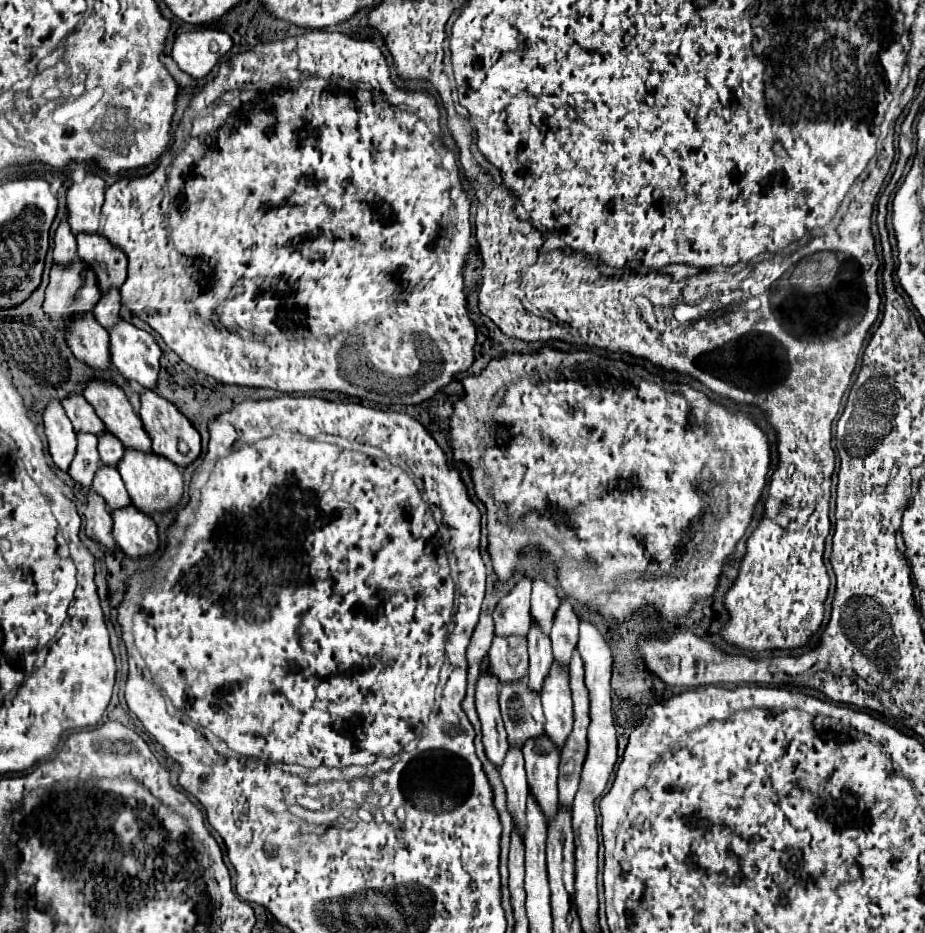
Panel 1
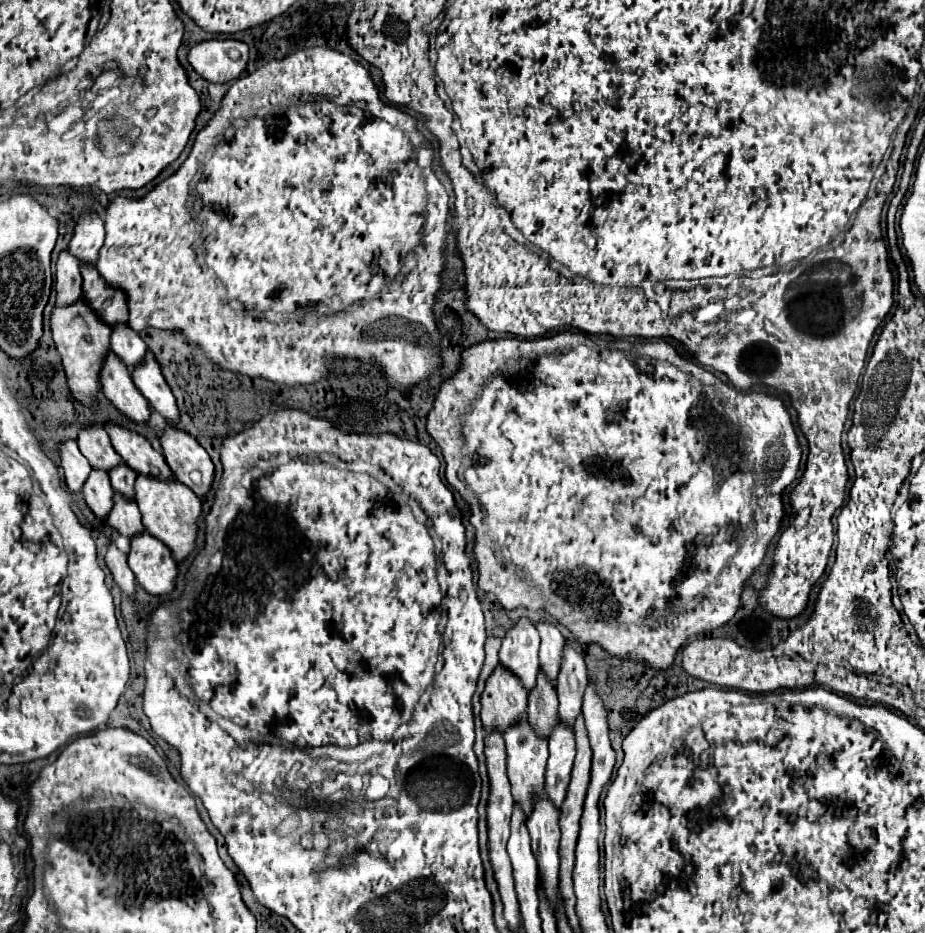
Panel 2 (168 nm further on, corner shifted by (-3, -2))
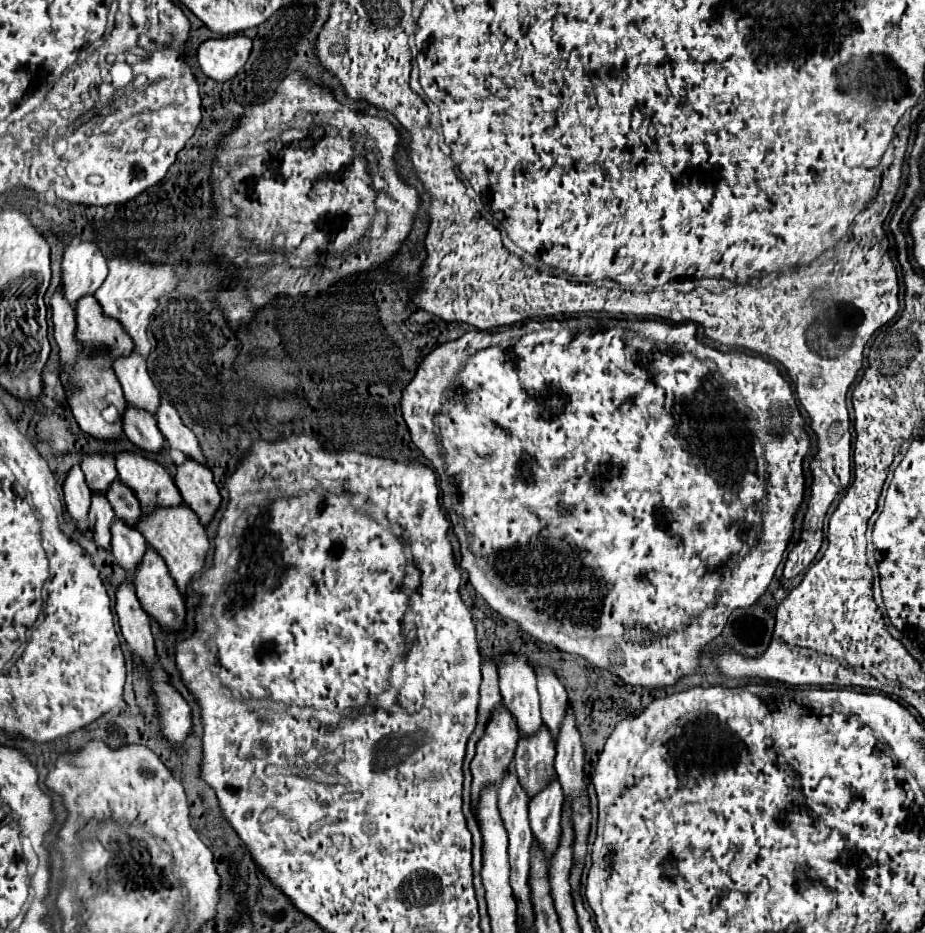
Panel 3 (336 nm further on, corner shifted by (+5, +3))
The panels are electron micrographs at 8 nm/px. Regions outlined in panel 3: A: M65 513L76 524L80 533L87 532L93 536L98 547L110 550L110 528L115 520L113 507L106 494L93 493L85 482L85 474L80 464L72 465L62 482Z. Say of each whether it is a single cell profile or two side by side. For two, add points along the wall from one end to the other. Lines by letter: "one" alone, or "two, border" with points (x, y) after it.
A: two, border (92, 492), (87, 512), (89, 528)

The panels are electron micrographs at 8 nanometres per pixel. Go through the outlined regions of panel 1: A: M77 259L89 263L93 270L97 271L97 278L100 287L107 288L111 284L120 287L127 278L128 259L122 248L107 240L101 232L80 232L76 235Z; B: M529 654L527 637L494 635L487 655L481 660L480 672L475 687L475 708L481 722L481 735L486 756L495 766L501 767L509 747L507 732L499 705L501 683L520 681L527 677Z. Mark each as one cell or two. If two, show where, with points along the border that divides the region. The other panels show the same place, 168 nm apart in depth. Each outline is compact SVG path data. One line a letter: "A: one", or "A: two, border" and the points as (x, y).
A: one
B: two, border (487, 655), (487, 670), (500, 683)

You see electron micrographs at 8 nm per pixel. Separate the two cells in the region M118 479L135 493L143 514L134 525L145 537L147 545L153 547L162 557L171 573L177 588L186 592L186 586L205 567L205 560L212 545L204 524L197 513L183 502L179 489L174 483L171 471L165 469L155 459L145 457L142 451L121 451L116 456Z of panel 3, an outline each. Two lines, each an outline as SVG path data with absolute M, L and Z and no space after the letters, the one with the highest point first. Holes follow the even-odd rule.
M121 451L116 456L118 479L135 493L142 512L155 507L172 507L183 503L171 471L155 459L145 457L142 451Z
M185 502L172 507L155 507L153 511L138 517L134 529L142 533L147 545L162 557L177 588L185 593L186 586L204 569L206 557L212 547L197 513Z

